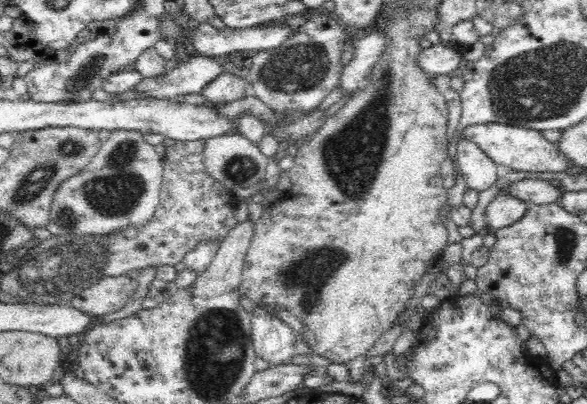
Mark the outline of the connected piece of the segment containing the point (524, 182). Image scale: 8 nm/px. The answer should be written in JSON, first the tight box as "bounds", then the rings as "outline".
{"bounds":[508,179,562,206],"outline":[[[522,179],[511,183],[508,192],[531,206],[557,203],[562,189],[554,186],[550,180]]]}

